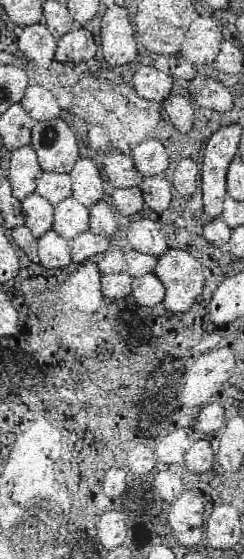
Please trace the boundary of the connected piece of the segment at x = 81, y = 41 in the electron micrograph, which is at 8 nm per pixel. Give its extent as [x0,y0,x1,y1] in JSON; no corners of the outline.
[56,26,98,62]

